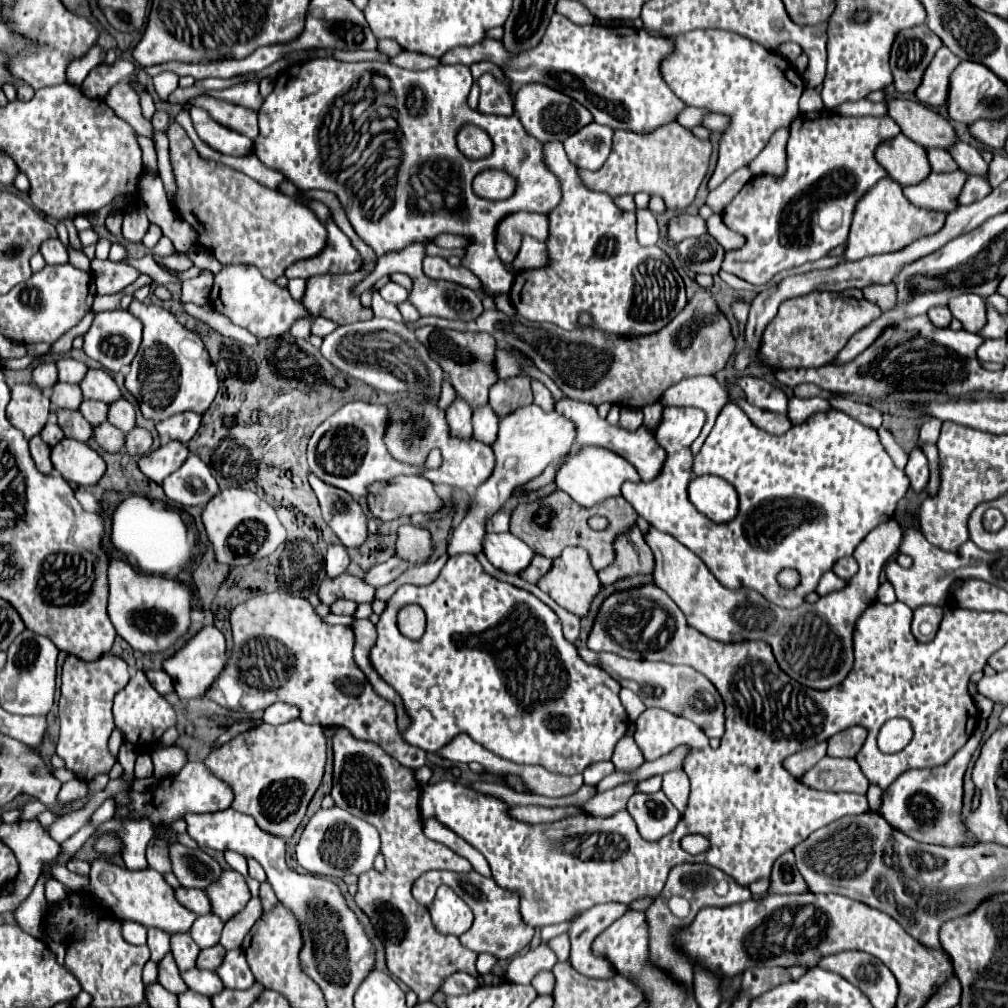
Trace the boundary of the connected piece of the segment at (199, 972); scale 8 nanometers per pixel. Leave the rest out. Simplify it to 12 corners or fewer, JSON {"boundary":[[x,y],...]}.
{"boundary":[[198,967],[180,973],[188,989],[206,997],[224,985],[214,971]]}

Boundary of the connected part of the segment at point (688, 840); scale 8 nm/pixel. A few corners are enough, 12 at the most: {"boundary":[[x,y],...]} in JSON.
{"boundary":[[686,835],[682,849],[698,855],[710,847],[704,835]]}

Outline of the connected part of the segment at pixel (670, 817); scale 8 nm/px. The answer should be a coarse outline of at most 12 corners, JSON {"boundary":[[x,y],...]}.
{"boundary":[[638,793],[628,813],[648,841],[672,833],[678,809],[658,793]]}

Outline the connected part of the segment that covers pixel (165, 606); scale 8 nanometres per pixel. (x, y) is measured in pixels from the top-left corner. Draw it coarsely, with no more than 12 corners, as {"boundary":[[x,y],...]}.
{"boundary":[[108,555],[108,617],[142,653],[190,627],[192,593]]}

